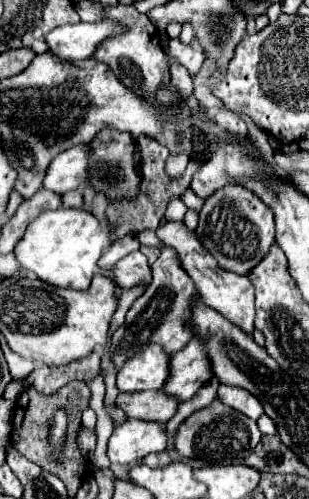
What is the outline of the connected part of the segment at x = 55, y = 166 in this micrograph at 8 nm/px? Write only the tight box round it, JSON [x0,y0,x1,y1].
[43,144,89,194]

